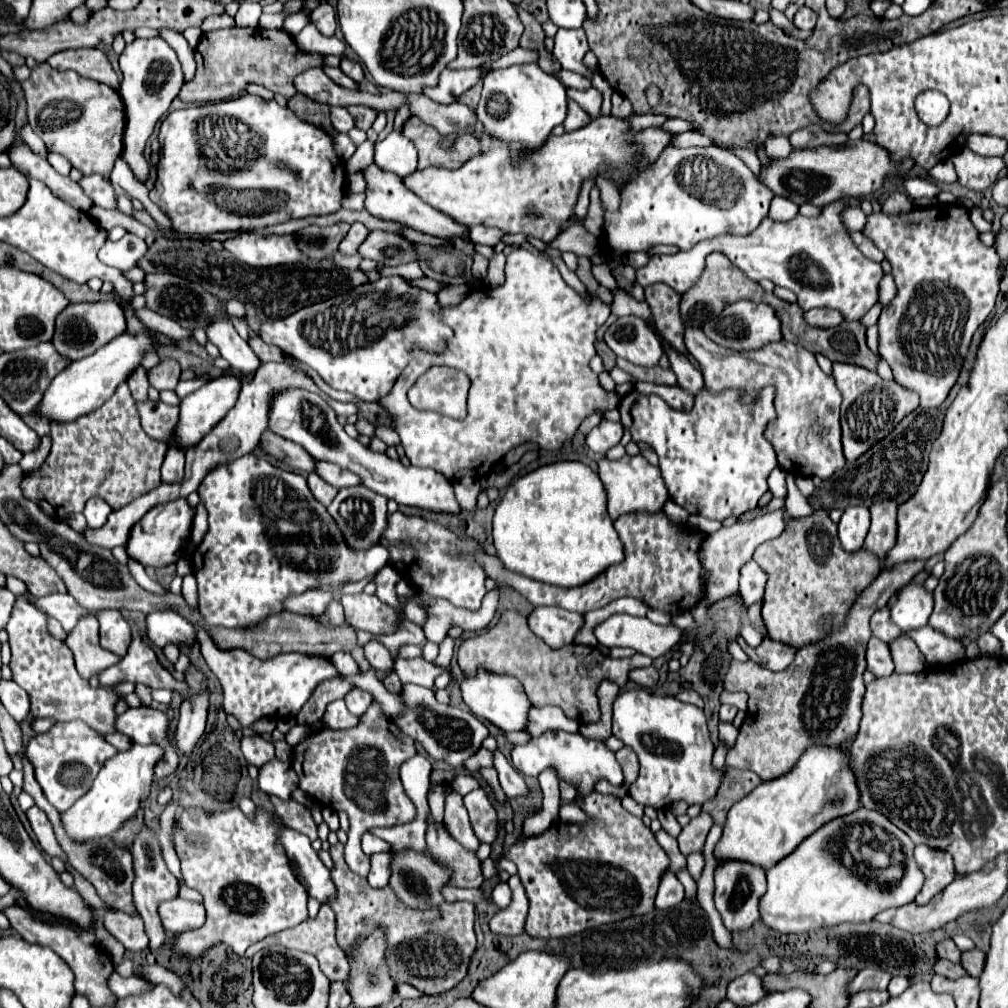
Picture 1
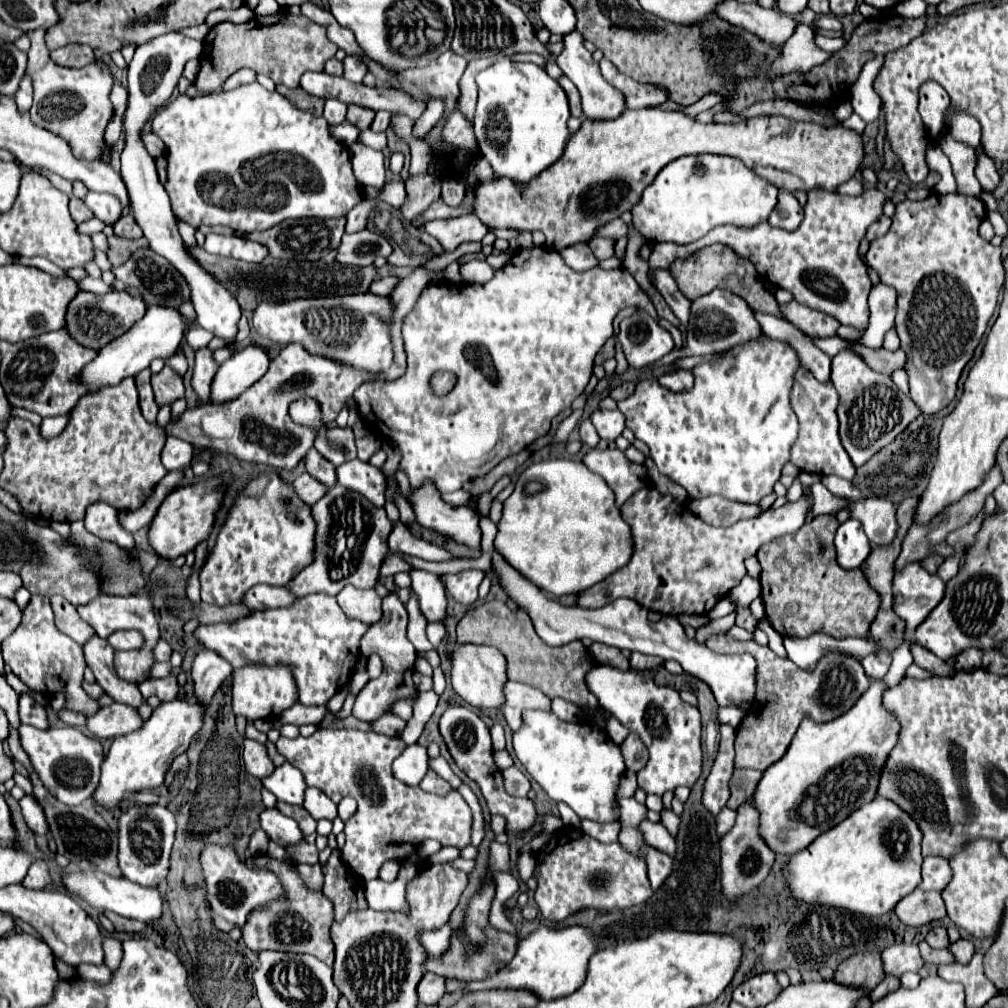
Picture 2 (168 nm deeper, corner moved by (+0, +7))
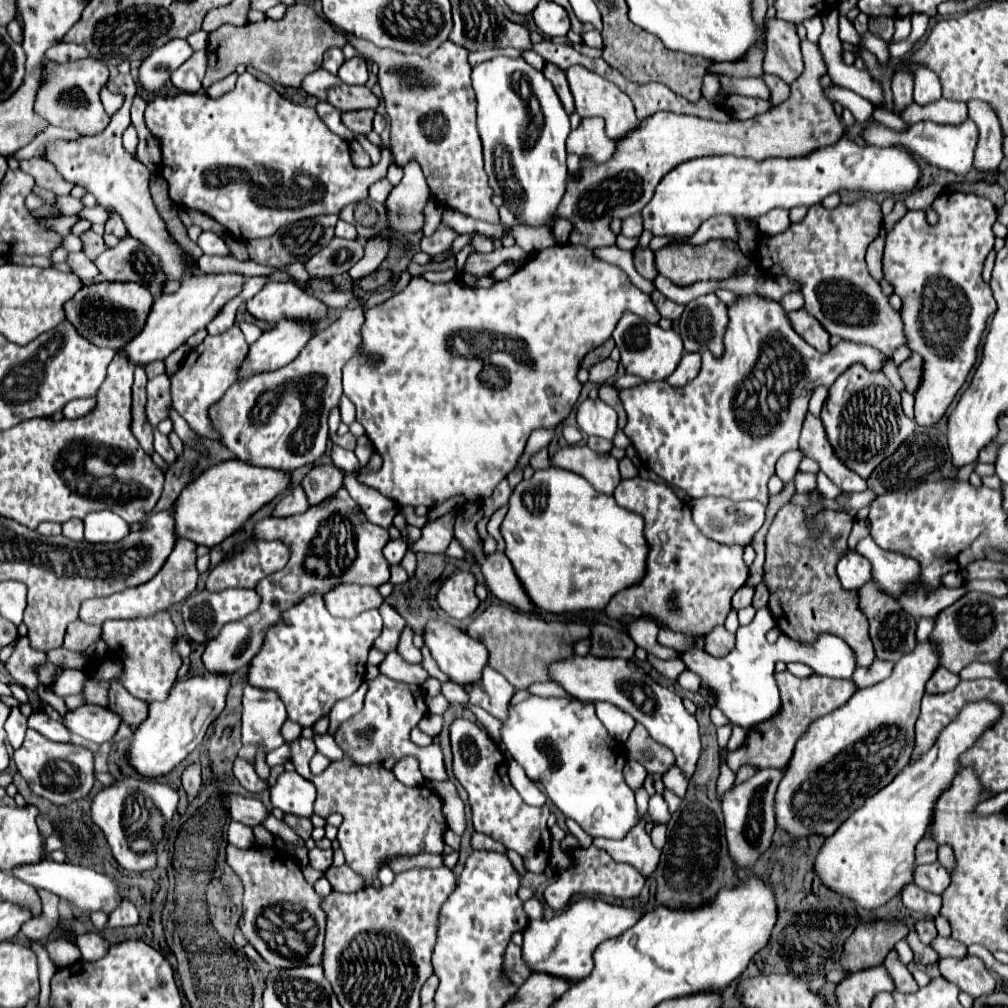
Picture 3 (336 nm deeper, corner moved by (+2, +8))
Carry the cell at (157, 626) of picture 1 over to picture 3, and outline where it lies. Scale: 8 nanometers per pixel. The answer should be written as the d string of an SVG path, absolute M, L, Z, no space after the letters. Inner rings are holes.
M307 596L269 628L261 652L251 660L249 684L279 694L289 718L303 728L313 728L317 720L329 716L337 700L357 692L365 680L367 654L379 634L379 610L367 610L357 618L343 620L327 612L323 596Z

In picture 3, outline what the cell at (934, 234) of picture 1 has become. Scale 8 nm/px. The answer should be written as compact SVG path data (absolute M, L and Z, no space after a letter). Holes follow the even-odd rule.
M945 192L935 200L933 208L939 214L939 222L935 226L927 224L923 210L909 210L895 224L895 228L887 232L883 254L885 280L889 280L895 286L895 294L899 294L903 300L901 318L909 340L907 346L913 352L921 354L925 360L923 380L915 394L915 420L919 426L925 428L935 426L943 418L957 390L963 386L969 370L977 360L977 346L987 326L987 318L995 312L995 298L991 294L991 288L983 282L981 272L985 258L993 250L993 224L997 220L997 208L991 200L965 192Z

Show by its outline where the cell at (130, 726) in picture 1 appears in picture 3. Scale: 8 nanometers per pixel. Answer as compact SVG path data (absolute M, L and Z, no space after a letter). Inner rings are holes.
M83 704L83 706L67 712L63 716L63 724L69 732L73 732L85 740L103 744L113 738L113 734L117 732L117 728L121 724L121 718L117 718L117 714L111 712L109 708Z

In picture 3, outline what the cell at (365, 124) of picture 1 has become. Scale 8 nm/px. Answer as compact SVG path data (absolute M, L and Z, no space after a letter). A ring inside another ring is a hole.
M357 110L357 112L343 112L341 120L353 134L369 134L375 110Z

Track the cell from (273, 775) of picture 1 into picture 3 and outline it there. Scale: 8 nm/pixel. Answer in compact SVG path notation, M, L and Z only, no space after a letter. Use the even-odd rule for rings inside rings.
M283 772L271 788L271 802L285 814L311 818L315 802L315 786L297 772Z

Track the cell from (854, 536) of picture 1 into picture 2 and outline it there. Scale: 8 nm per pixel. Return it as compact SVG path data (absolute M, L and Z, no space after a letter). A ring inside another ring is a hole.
M847 519L839 525L835 535L835 547L837 547L837 561L843 569L855 569L863 565L867 559L871 545L869 539L857 519Z

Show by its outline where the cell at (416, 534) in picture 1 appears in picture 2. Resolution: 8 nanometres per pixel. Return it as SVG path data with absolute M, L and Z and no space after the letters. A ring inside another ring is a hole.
M467 569L467 571L459 571L459 573L445 573L439 575L441 583L447 587L449 595L463 605L471 605L477 601L477 589L483 581L485 573L479 569Z

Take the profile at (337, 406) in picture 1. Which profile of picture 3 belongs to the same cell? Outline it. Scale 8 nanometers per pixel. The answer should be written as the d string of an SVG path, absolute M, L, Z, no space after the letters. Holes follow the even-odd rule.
M237 458L209 466L199 478L187 484L173 506L177 536L189 538L195 544L217 546L233 532L241 530L243 524L265 504L275 500L291 484L291 474L285 470L259 468Z

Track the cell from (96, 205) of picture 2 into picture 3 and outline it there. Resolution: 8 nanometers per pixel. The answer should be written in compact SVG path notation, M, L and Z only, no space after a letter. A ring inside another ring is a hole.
M109 210L109 212L111 212L111 218L109 218L109 222L105 224L105 232L107 232L107 234L115 234L119 240L123 240L123 238L127 236L125 224L123 224L121 216L117 216L117 212L113 212L113 210Z

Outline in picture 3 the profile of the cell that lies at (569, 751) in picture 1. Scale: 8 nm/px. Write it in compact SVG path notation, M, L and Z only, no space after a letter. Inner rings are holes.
M529 696L509 710L501 738L525 774L541 784L551 802L589 836L623 838L643 818L645 824L653 822L649 814L637 814L635 792L623 780L625 746L607 734L593 704L577 698Z

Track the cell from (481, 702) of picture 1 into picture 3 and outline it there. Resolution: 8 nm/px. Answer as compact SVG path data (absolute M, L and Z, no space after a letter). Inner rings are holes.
M429 620L425 624L425 632L423 632L423 640L425 640L425 646L429 648L431 656L435 658L435 662L439 664L439 668L455 682L455 684L473 684L477 682L477 678L481 678L481 670L485 668L487 664L487 648L469 638L469 634L465 634L463 630L455 628L453 624L447 624L447 622L441 622L441 620Z

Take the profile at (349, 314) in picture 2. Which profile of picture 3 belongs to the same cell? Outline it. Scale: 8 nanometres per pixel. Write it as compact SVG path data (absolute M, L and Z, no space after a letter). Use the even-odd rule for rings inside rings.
M269 282L257 296L247 302L247 310L257 320L277 324L283 318L317 318L327 316L327 306L317 298L305 294L291 282Z

